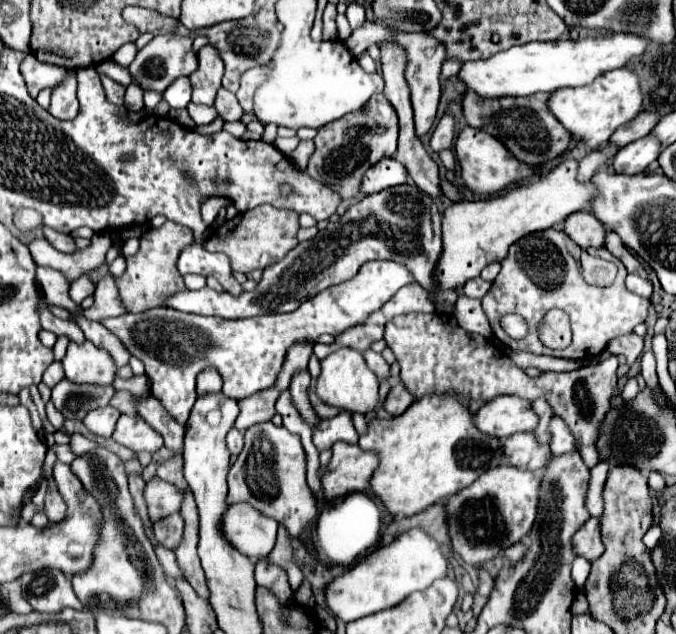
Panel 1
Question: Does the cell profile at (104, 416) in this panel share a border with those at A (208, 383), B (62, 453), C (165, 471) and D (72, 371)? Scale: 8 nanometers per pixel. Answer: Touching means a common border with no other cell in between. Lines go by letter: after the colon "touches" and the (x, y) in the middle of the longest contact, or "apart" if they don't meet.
A: apart
B: apart
C: apart
D: apart

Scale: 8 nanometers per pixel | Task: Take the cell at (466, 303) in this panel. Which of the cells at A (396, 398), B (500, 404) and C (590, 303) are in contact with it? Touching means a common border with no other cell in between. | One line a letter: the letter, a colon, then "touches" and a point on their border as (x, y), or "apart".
A: apart
B: apart
C: touches (487, 319)

